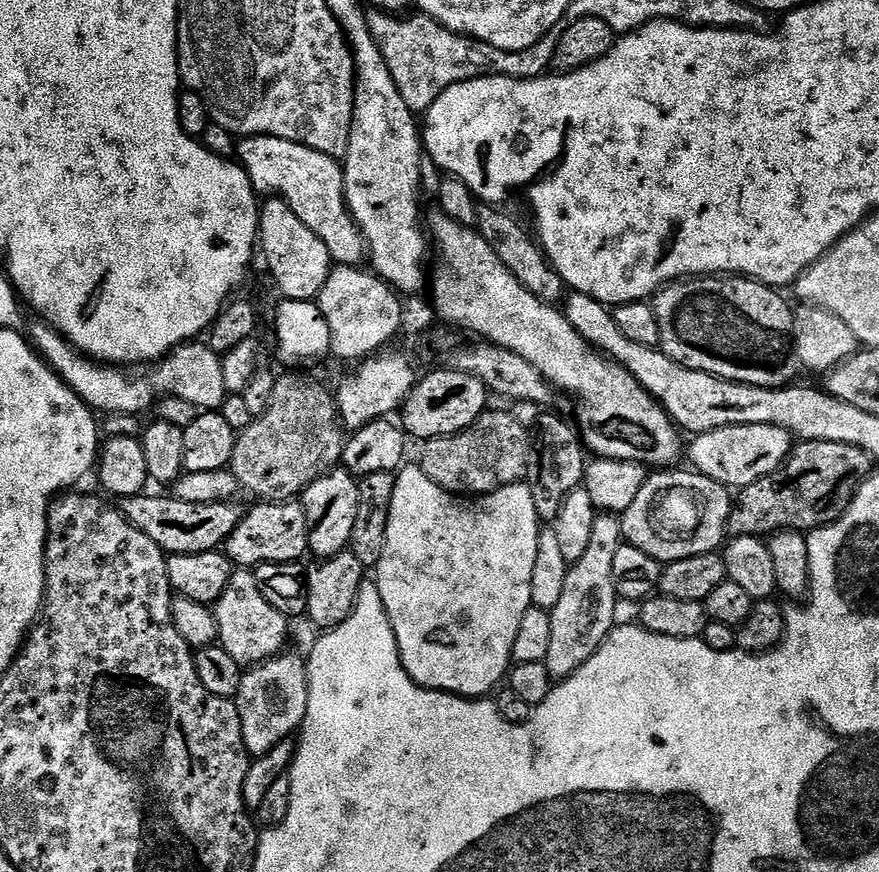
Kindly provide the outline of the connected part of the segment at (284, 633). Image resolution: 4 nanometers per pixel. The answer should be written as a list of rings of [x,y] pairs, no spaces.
[[[233,571],[226,590],[222,590],[222,598],[214,605],[218,624],[219,647],[234,658],[241,666],[255,666],[263,660],[275,660],[285,651],[284,643],[288,640],[289,617],[283,616],[266,598],[262,598],[262,590],[258,590],[255,571]]]

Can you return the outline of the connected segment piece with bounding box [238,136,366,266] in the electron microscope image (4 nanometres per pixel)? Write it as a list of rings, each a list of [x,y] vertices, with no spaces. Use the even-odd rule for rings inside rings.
[[[250,136],[241,139],[238,144],[238,163],[247,172],[250,182],[257,193],[271,194],[273,197],[285,200],[306,222],[322,242],[326,242],[326,250],[330,250],[333,261],[337,265],[350,264],[353,266],[361,263],[366,256],[366,245],[360,234],[360,228],[352,221],[352,215],[344,202],[344,170],[341,161],[334,156],[327,156],[310,146],[302,146],[298,142],[290,142],[286,138],[274,138],[273,136]]]

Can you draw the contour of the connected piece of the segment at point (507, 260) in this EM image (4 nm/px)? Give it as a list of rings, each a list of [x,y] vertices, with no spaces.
[[[484,206],[477,211],[476,224],[480,236],[486,238],[490,250],[494,250],[498,258],[502,258],[502,266],[506,266],[506,270],[510,270],[510,274],[514,274],[514,278],[518,278],[518,282],[530,294],[534,294],[534,298],[541,300],[543,304],[559,305],[566,295],[564,280],[552,269],[539,243],[524,233],[523,226],[514,217],[507,216],[498,209],[496,206]]]

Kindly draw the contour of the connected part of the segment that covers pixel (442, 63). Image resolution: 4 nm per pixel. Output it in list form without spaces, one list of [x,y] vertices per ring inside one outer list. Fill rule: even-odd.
[[[380,14],[374,20],[374,32],[377,37],[382,38],[384,57],[390,74],[406,106],[410,106],[414,114],[427,113],[428,107],[458,82],[466,82],[479,76],[533,80],[536,76],[545,75],[552,68],[552,55],[564,33],[564,24],[561,23],[554,26],[554,30],[547,32],[538,42],[534,42],[534,46],[526,50],[507,52],[443,28],[437,20],[428,16],[415,15],[401,18],[396,14]]]

